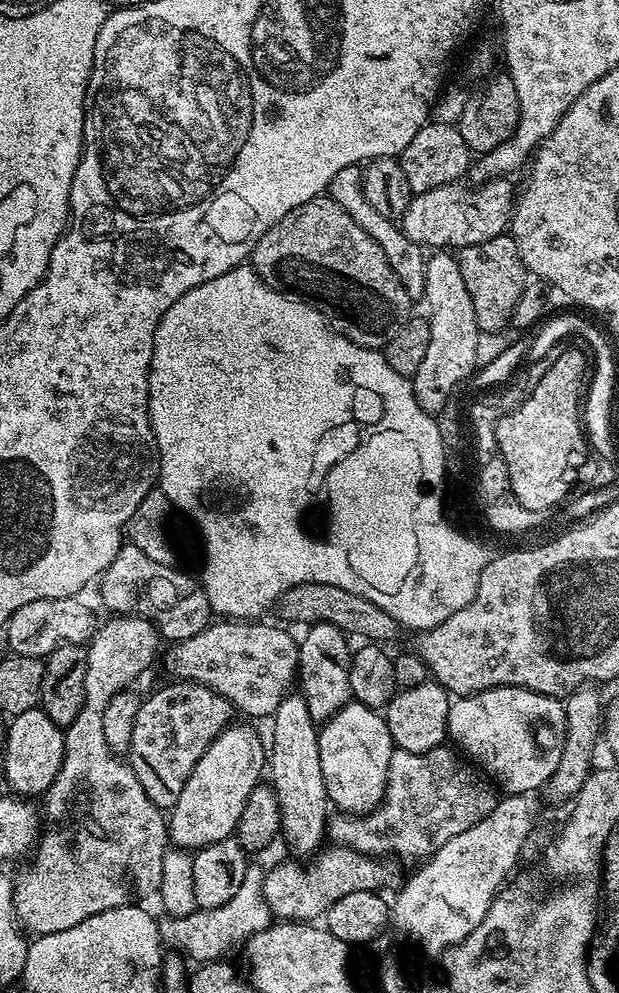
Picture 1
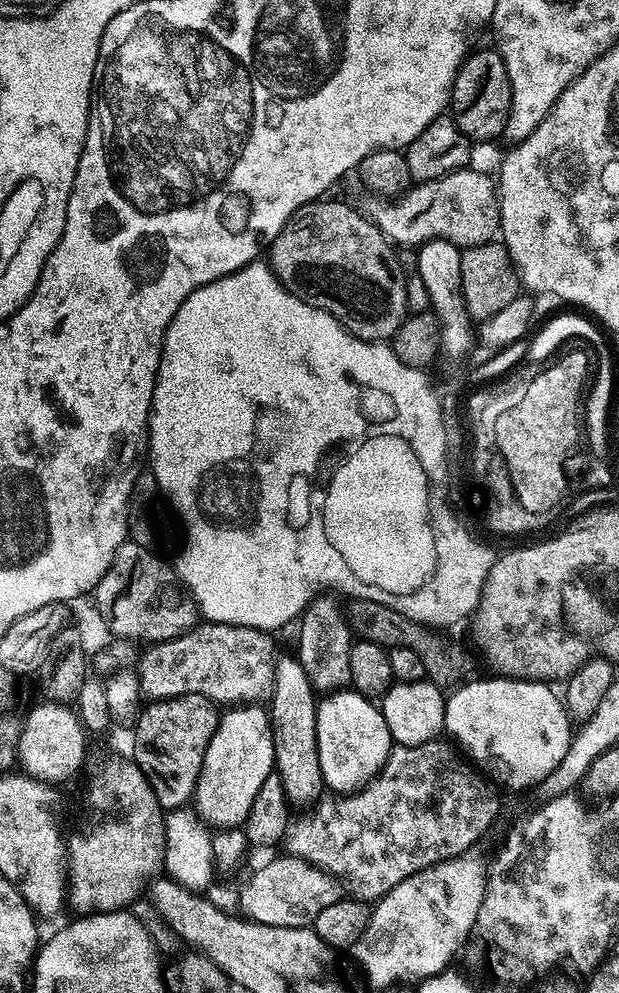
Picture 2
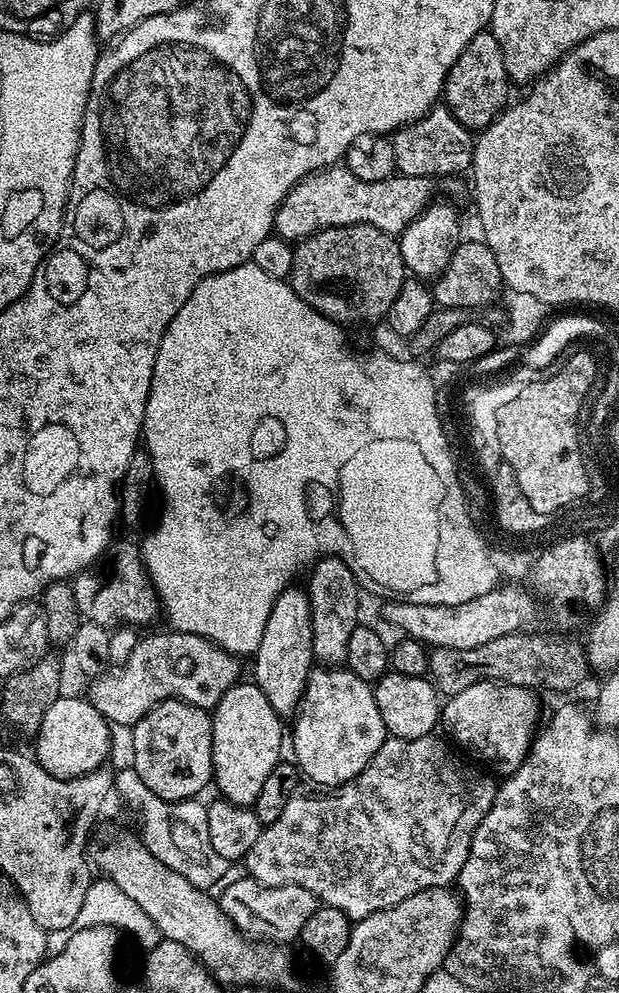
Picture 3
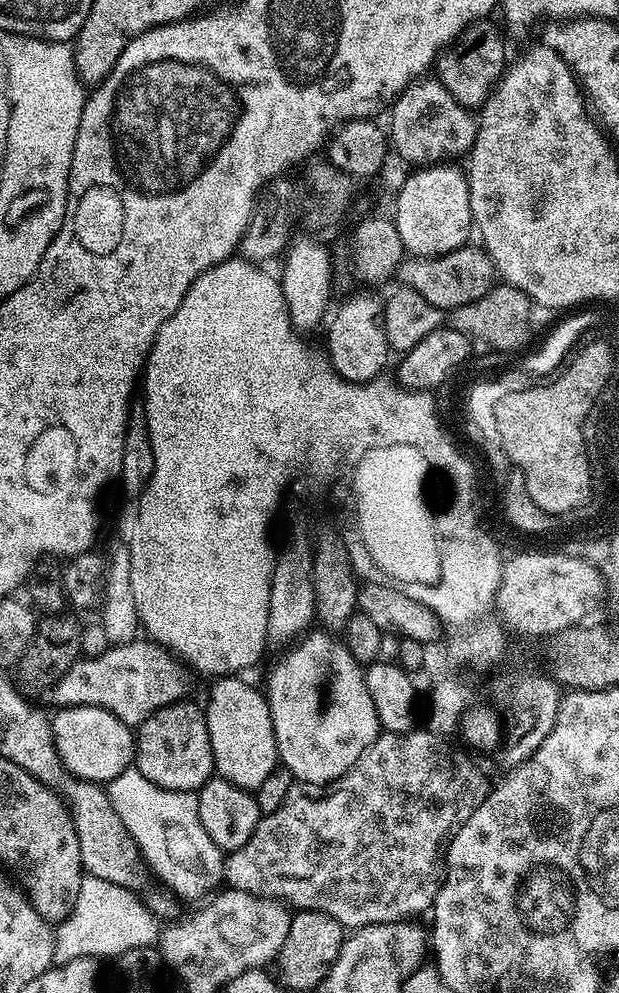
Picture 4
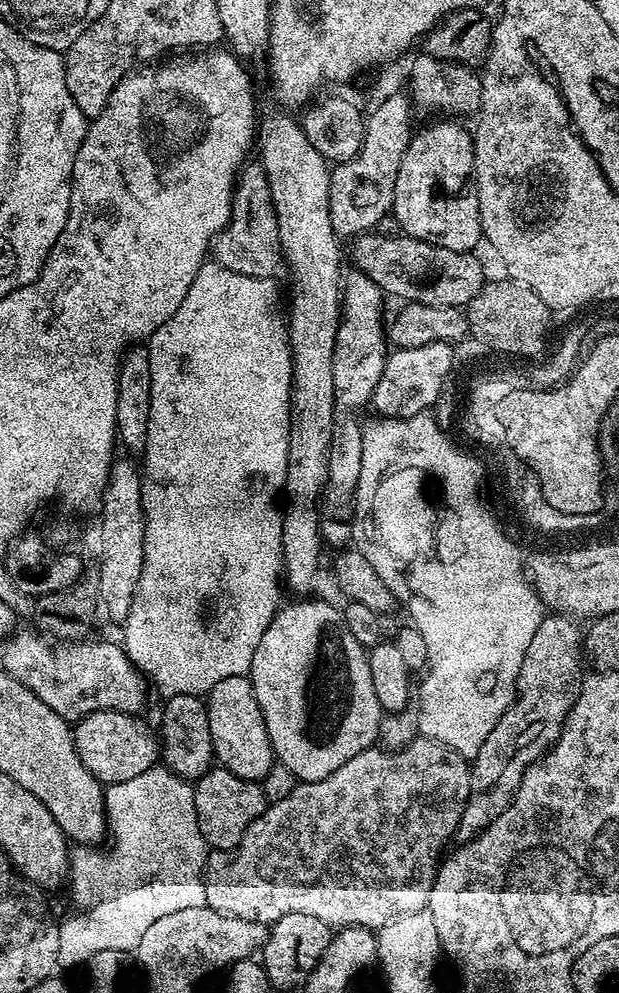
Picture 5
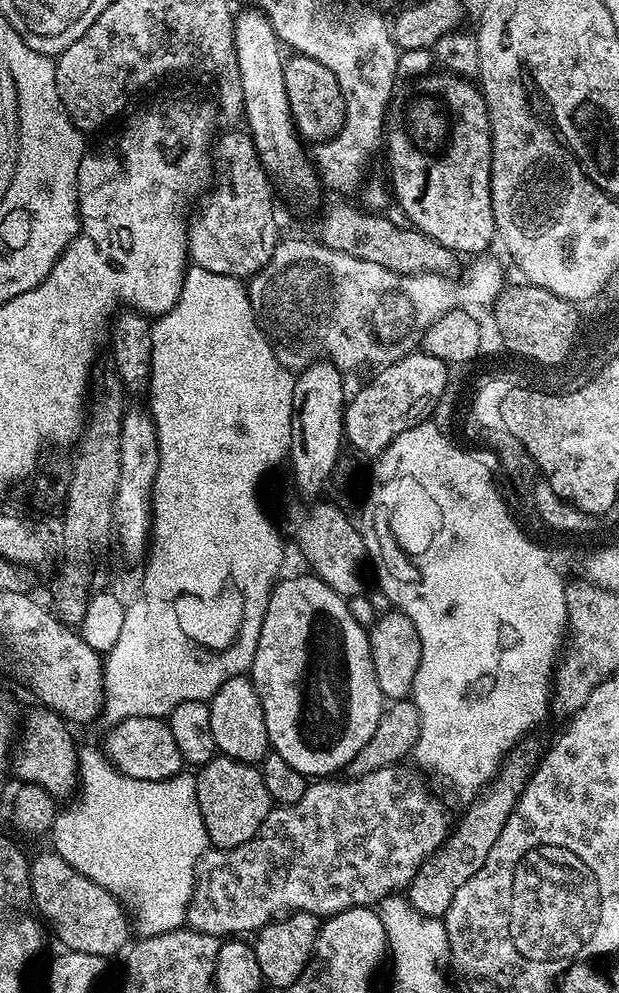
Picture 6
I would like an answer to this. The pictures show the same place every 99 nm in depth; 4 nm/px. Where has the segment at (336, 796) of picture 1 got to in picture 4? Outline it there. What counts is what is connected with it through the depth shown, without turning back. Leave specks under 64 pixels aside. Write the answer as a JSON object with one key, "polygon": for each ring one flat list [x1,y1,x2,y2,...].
{"polygon":[[328,630,309,631,300,637,287,649,288,652,272,669,268,672,268,688,266,687,266,695,268,697,268,705,270,706,270,718,274,722,274,738,276,739,276,754,279,763,283,767,292,771,293,777,297,781,306,784,328,784,331,780,336,780,342,774,346,774,354,766,354,762,358,762,358,758,365,750,368,749,377,736,380,735,382,729,378,722,378,714,374,710,374,701,370,698,370,690,366,690,366,678,364,677,364,668,354,658,354,654,350,654,350,650,343,642,339,635,333,634]]}

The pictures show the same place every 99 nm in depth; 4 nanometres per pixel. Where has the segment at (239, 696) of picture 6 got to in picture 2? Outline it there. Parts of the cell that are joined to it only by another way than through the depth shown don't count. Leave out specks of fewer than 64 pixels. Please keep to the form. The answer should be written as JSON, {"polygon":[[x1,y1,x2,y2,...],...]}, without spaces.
{"polygon":[[259,703,229,707,220,717,210,746,206,746,206,758,196,783,194,808,200,819,216,830,243,825,262,782,266,782,275,766,269,709]]}

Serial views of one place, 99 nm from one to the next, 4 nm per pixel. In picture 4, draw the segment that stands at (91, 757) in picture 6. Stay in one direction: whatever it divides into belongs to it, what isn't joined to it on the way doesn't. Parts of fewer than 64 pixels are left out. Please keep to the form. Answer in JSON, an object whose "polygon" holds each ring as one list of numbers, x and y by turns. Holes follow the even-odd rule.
{"polygon":[[112,782,106,791,118,810,118,818,130,830,140,847,140,854,153,877,161,880,181,901,201,899,200,892,224,874,225,857,210,842,210,834,198,818,198,798,195,794,178,794,157,784],[85,875,73,910,55,929,55,963,65,964,81,955,119,957,132,949,155,945,159,941,159,919,142,900,138,901,137,896,133,889]]}

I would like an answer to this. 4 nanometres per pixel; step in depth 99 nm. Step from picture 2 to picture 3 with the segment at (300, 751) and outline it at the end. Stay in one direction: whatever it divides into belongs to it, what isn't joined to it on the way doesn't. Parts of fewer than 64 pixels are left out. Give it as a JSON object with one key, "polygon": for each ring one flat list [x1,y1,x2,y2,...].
{"polygon":[[296,587,285,588,274,602,270,618,266,618,266,630,262,630,262,642,258,642,258,650,251,661,251,679,262,690,262,694,266,694,270,706,274,706,282,718,295,717,308,676,314,670,312,611,307,591,303,587]]}

